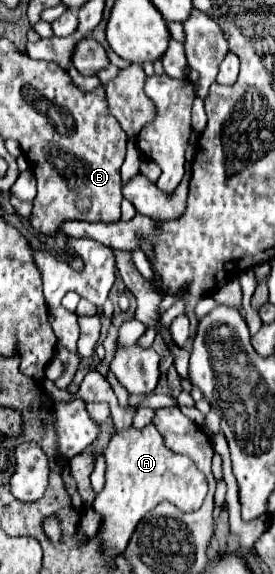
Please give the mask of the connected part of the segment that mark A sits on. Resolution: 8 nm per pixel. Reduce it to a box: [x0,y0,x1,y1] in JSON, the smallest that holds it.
[92,423,208,557]

